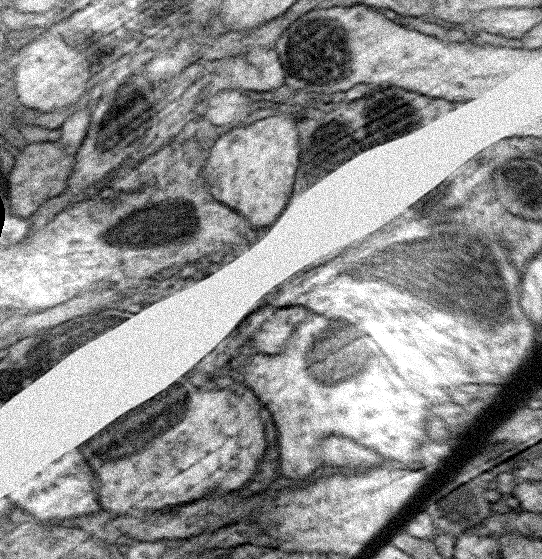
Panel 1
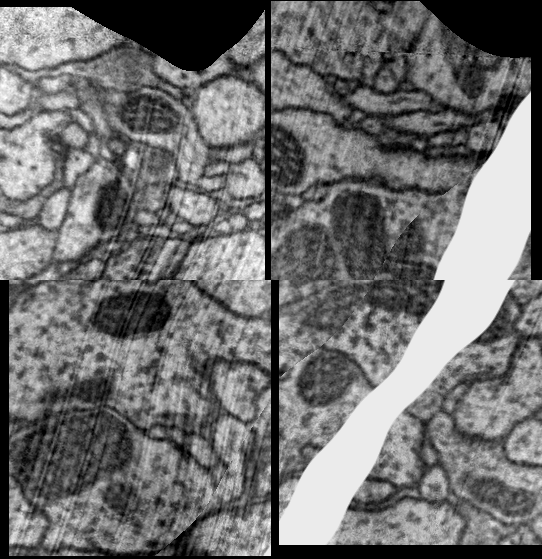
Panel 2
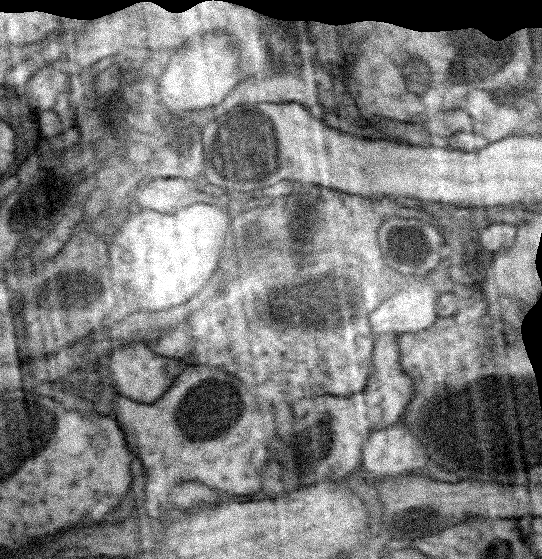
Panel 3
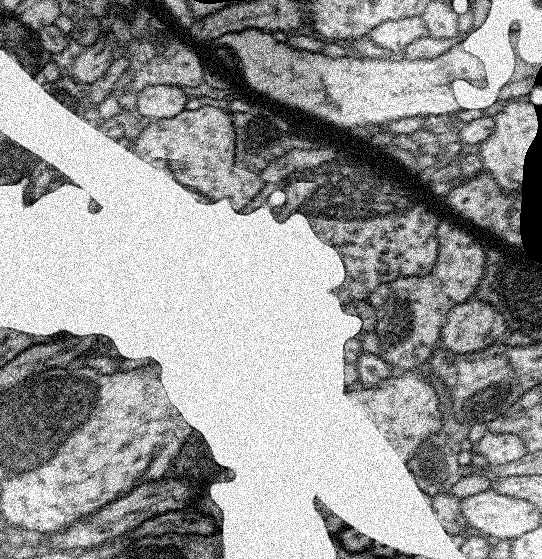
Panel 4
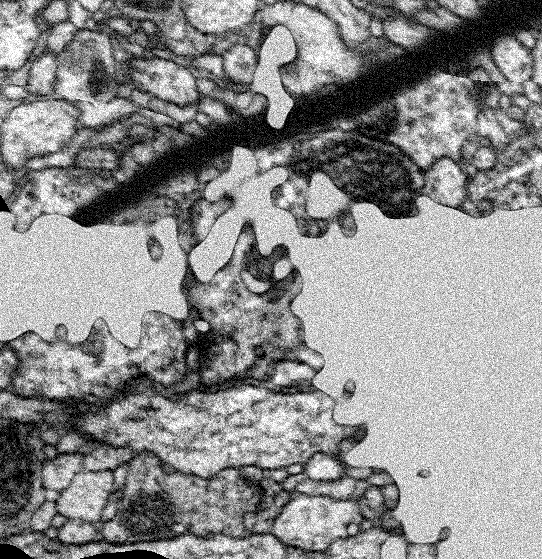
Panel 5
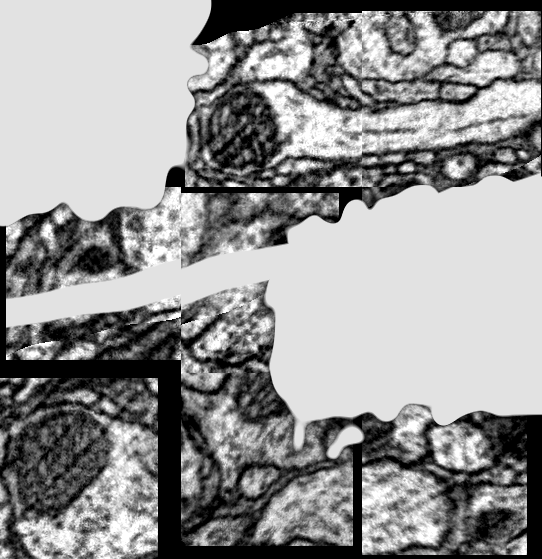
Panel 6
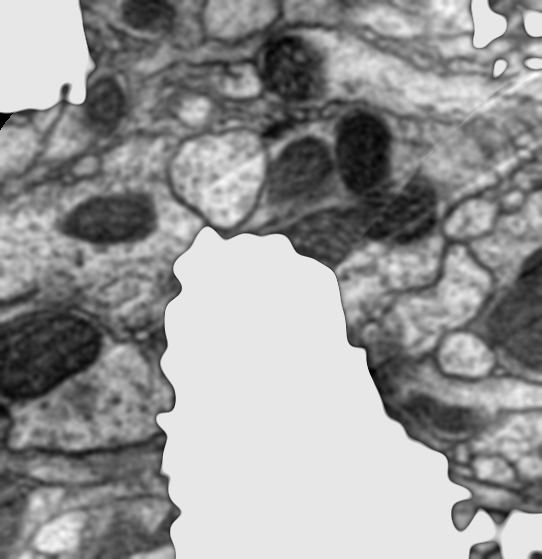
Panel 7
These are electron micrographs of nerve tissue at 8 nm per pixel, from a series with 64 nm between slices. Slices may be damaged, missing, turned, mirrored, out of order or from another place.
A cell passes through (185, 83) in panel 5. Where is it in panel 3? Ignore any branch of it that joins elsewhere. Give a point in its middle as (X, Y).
(166, 196)

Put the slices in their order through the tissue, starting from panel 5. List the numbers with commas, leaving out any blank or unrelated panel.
5, 2, 7, 1, 4, 3, 6

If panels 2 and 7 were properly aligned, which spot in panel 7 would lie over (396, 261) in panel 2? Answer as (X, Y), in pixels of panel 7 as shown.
(366, 209)

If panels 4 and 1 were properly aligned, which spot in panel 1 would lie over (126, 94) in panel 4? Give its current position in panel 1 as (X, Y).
(200, 101)

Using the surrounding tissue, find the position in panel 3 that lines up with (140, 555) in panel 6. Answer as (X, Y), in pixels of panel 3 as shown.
(76, 529)

